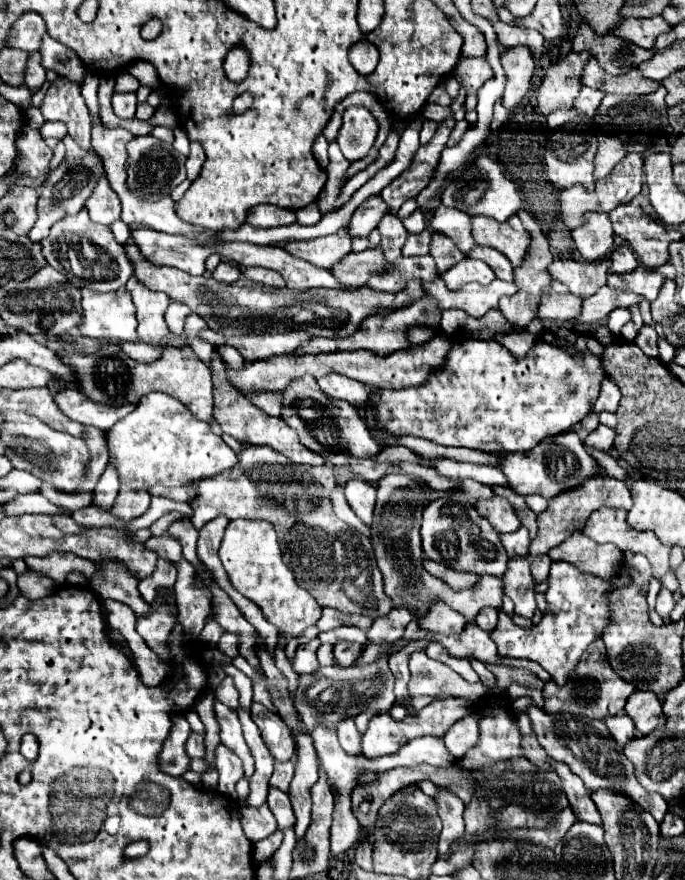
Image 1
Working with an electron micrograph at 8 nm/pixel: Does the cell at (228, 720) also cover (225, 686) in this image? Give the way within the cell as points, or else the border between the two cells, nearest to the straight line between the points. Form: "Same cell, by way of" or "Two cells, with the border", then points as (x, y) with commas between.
Two cells, with the border (215, 700), (220, 701), (220, 703), (223, 703), (224, 705), (227, 705), (227, 708), (232, 709), (232, 711), (237, 711)

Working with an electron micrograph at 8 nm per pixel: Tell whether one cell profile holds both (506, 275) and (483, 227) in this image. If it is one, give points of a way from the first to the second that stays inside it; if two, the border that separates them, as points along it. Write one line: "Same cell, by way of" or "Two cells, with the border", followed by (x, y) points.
Two cells, with the border (477, 244), (488, 246), (492, 249), (497, 249), (500, 253), (503, 253), (507, 257), (507, 260), (510, 260), (510, 263), (515, 268)

